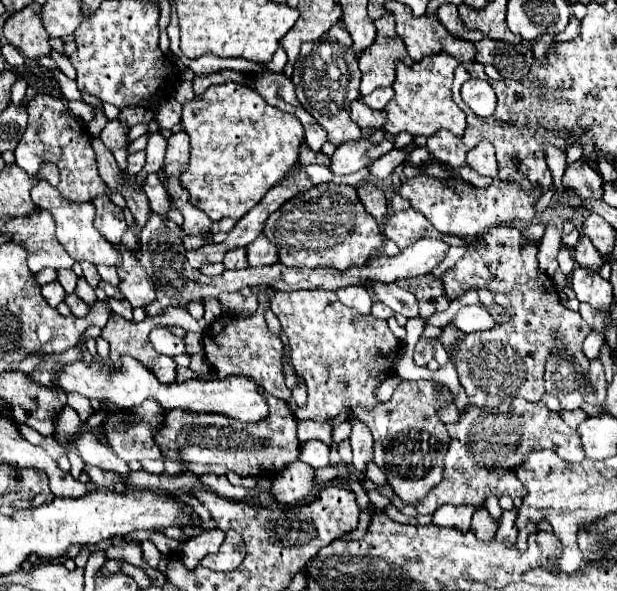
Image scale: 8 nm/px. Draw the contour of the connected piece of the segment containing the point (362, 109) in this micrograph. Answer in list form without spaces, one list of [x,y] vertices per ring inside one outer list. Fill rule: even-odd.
[[[361,100],[351,102],[351,120],[363,130],[381,130],[385,122],[385,110],[373,110]]]

